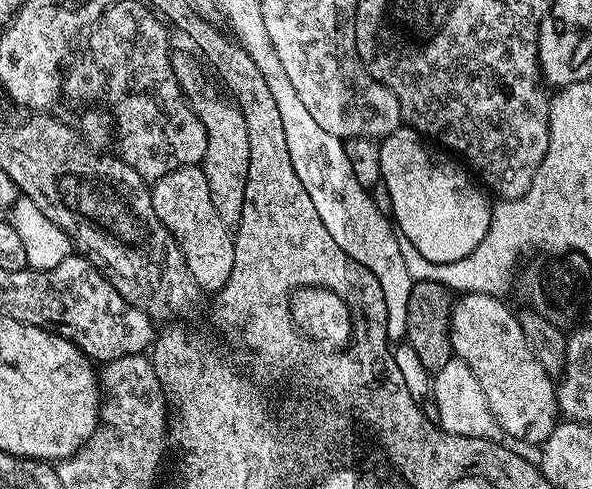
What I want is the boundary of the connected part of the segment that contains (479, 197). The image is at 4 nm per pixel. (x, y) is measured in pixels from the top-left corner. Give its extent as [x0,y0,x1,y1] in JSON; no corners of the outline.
[379,125,493,263]

